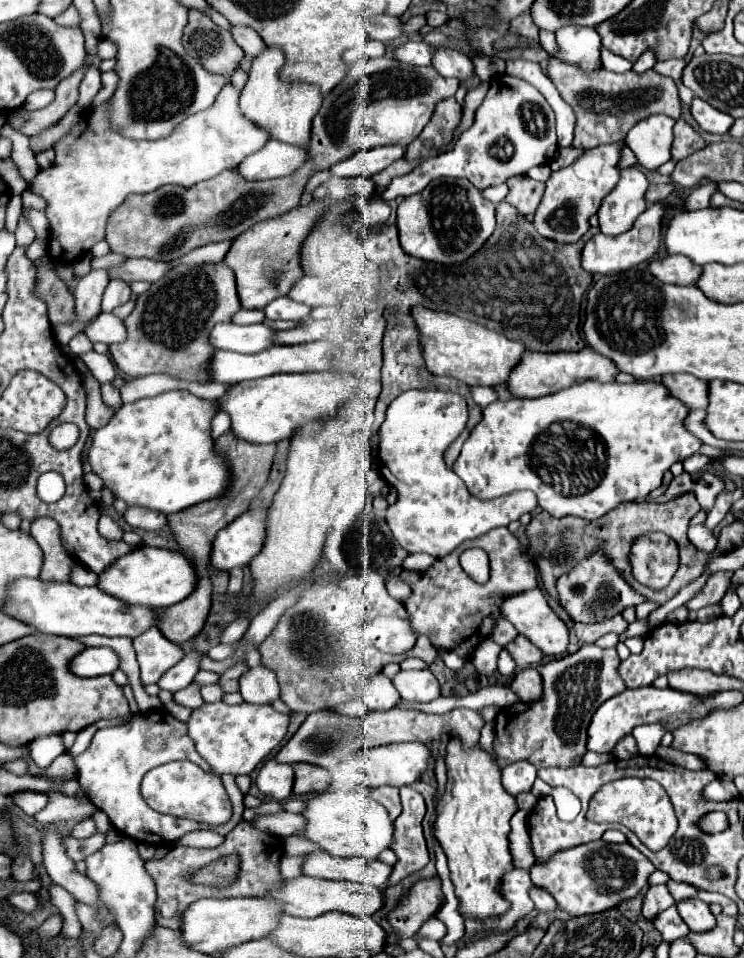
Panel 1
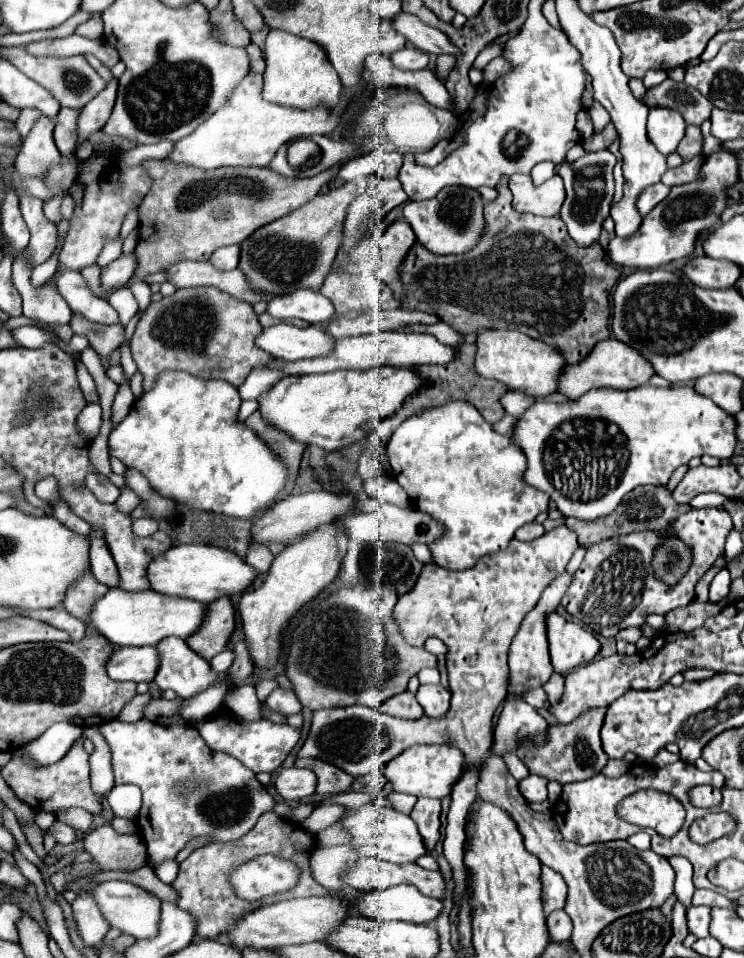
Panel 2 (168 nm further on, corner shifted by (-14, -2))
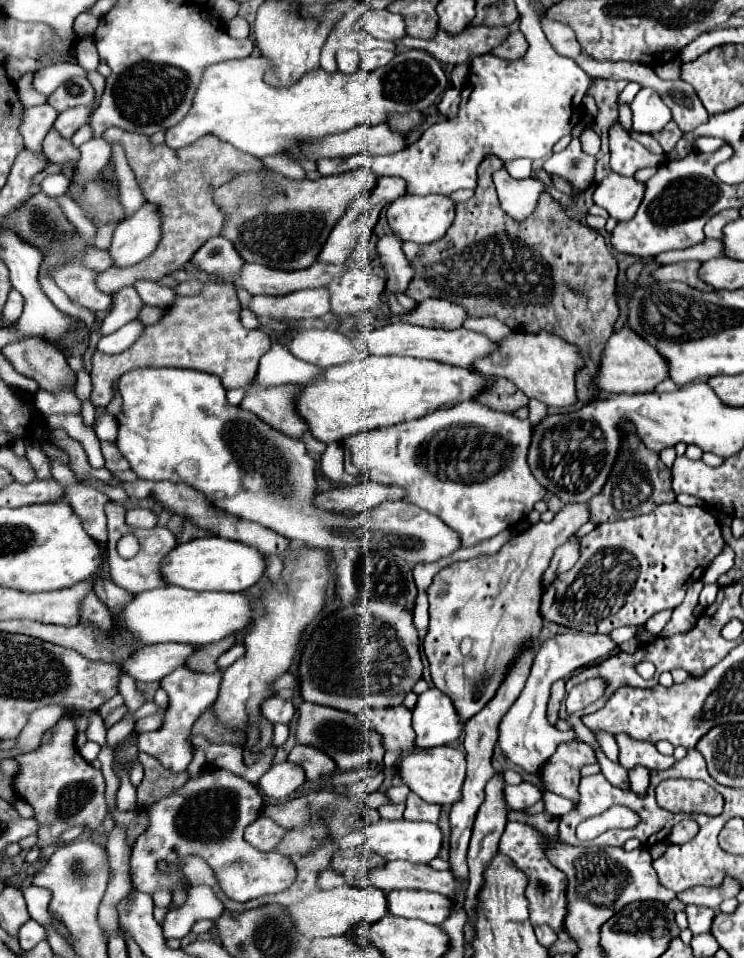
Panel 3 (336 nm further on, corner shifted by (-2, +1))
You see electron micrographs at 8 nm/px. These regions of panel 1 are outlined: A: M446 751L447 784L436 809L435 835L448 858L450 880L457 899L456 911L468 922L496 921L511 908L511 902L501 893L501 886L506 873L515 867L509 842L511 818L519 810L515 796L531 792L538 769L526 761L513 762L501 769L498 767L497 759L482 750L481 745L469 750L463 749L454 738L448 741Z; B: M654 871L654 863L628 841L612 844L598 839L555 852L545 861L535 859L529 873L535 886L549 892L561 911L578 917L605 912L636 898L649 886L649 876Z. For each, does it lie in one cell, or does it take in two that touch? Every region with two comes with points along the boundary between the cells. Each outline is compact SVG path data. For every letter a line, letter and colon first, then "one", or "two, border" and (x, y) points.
A: two, border (501, 769), (501, 785), (508, 793), (514, 796)
B: one

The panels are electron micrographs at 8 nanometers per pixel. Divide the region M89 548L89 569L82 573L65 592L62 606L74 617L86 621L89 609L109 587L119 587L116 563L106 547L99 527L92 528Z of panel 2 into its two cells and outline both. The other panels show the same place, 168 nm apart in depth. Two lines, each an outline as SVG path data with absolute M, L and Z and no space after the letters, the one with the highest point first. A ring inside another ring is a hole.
M99 527L92 528L89 542L89 567L92 575L105 587L119 587L116 563L106 547Z
M89 568L67 588L62 606L74 617L86 621L89 609L108 589L94 578Z

